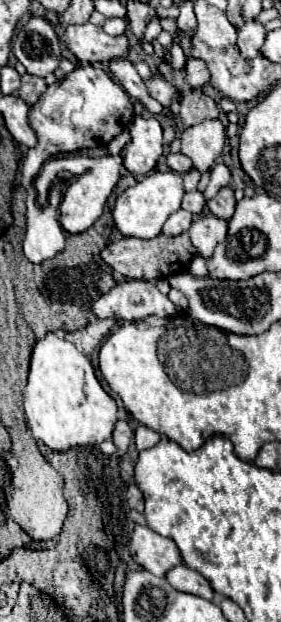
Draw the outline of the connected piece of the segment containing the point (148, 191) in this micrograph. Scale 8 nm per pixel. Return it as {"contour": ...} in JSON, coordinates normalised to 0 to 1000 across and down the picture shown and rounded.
{"contour":[[[537,277],[516,286],[502,286],[480,299],[452,302],[409,325],[402,334],[402,357],[416,370],[438,379],[473,379],[473,383],[552,383],[573,376],[573,367],[587,354],[637,338],[644,318],[651,318],[651,286],[630,277]]]}

